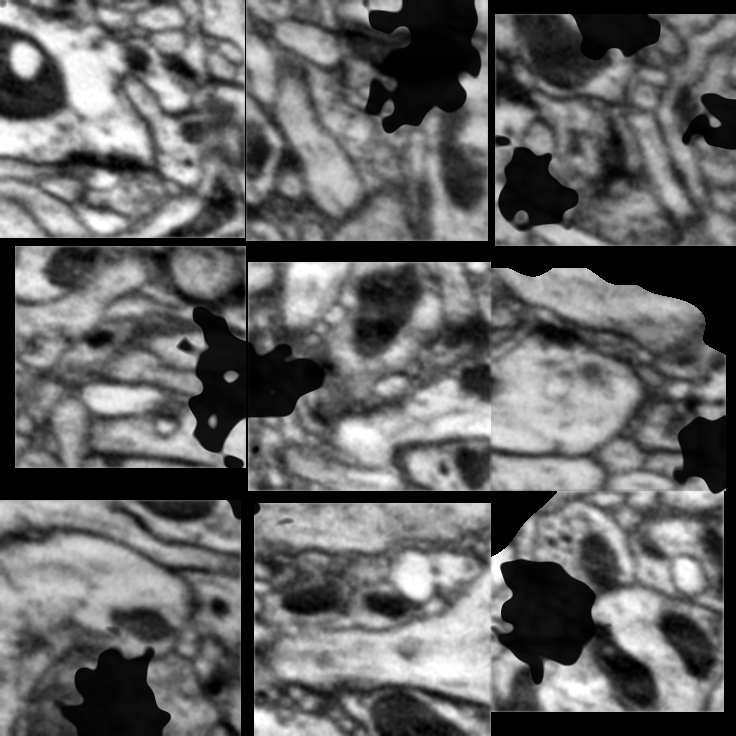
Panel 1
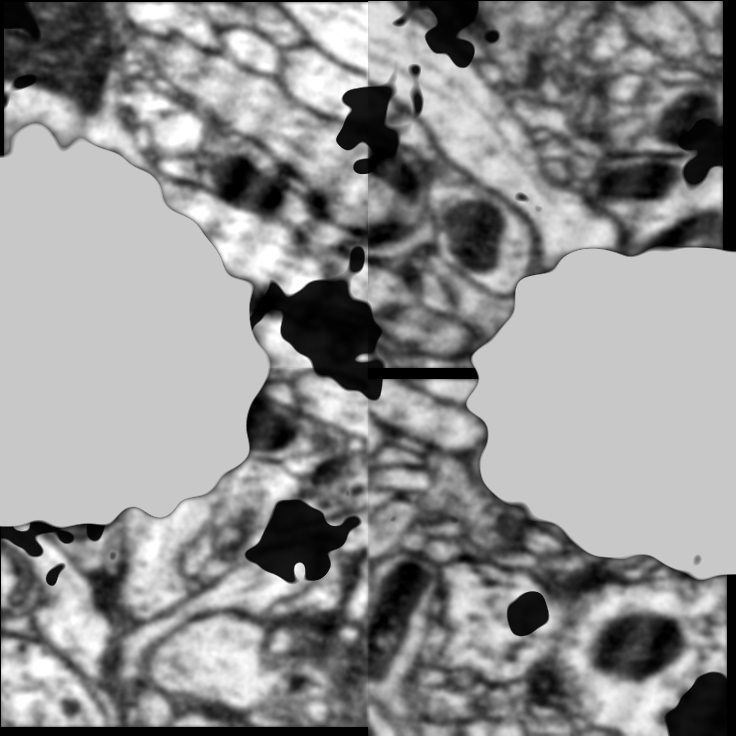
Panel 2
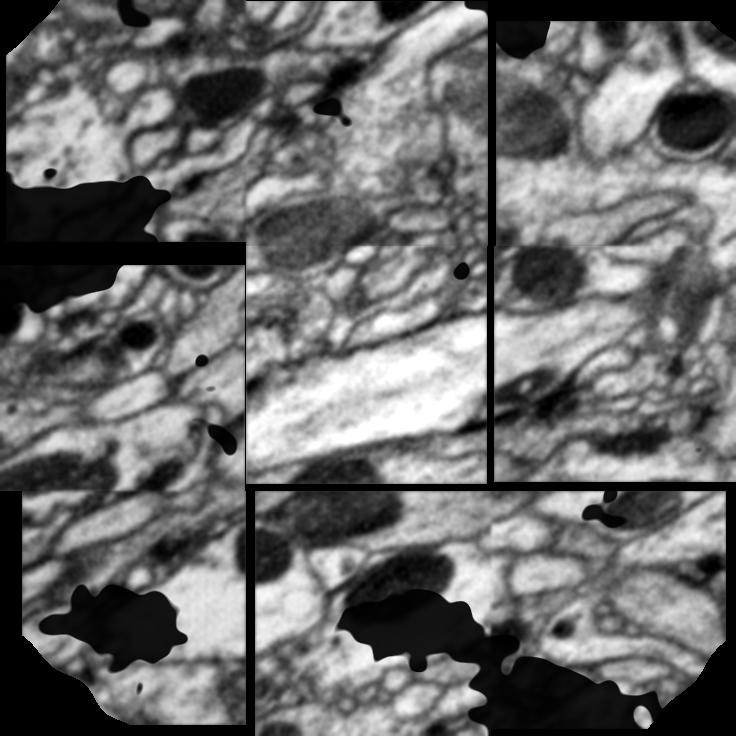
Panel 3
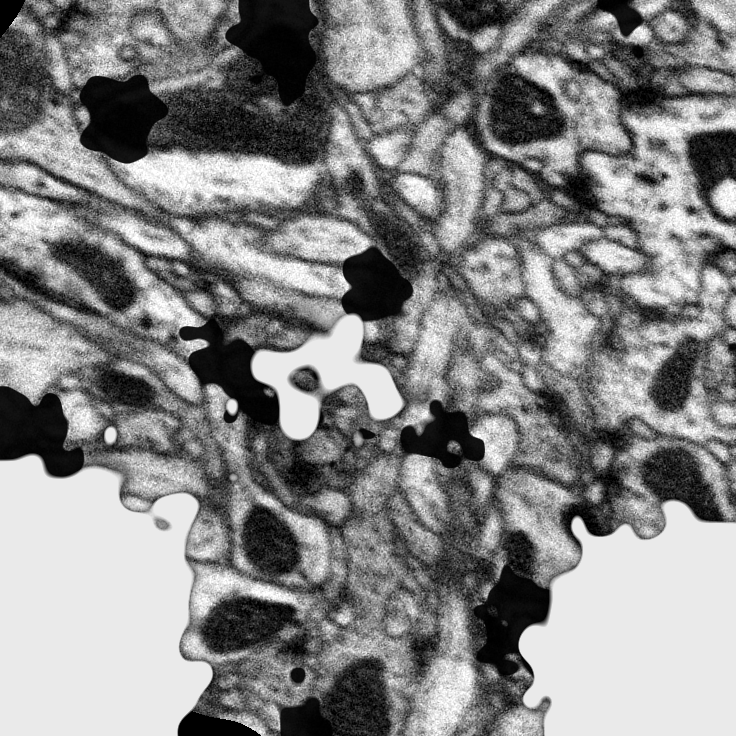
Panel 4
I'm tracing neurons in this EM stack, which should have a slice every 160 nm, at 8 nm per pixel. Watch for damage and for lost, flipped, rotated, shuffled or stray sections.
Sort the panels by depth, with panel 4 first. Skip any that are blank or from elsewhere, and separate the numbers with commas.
4, 1, 2, 3

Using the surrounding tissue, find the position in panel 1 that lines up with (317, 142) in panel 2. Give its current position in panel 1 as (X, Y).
(275, 526)

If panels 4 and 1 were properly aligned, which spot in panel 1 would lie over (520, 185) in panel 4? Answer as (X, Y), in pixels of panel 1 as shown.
(235, 68)

